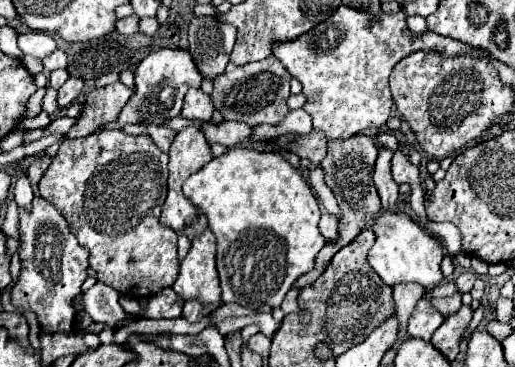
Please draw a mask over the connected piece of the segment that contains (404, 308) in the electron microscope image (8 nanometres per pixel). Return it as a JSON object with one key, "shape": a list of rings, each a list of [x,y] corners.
{"shape":[[[402,282],[402,284],[396,284],[394,288],[394,302],[396,302],[396,312],[400,316],[400,334],[398,338],[404,338],[408,332],[406,332],[406,320],[410,316],[410,312],[414,310],[414,304],[426,294],[426,290],[416,284],[416,282]]]}

